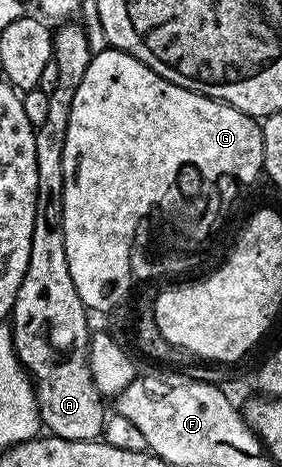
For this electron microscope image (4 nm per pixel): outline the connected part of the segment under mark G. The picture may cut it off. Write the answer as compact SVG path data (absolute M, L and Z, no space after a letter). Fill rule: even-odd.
M105 49L91 54L88 73L84 73L84 81L80 81L80 89L76 89L76 97L72 97L72 113L68 117L68 137L64 141L64 253L68 257L68 273L72 273L72 285L76 285L76 293L80 293L80 301L91 311L110 311L130 291L132 274L129 265L129 255L136 246L136 236L139 229L135 226L138 216L166 191L174 179L179 164L196 163L207 173L229 172L234 181L254 183L263 174L262 158L264 145L262 144L262 128L257 118L245 115L240 109L229 107L218 99L209 95L201 95L195 91L184 89L180 85L172 85L164 77L160 77L148 65L144 65L136 57L123 51Z

